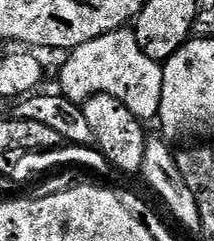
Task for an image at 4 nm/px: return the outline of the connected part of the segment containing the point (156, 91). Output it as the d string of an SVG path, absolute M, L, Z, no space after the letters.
M122 26L91 42L83 42L66 56L69 57L61 64L59 90L68 100L84 102L92 96L107 94L119 98L119 102L142 122L158 119L163 98L163 67L143 54L136 31Z

